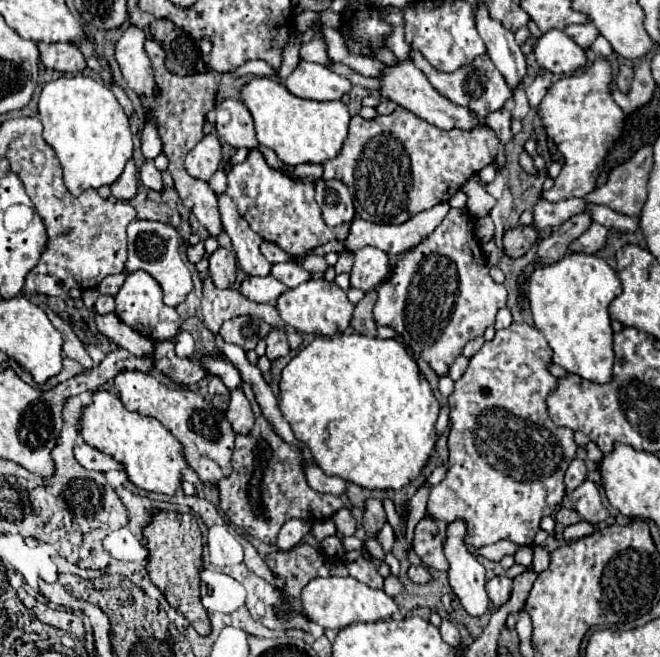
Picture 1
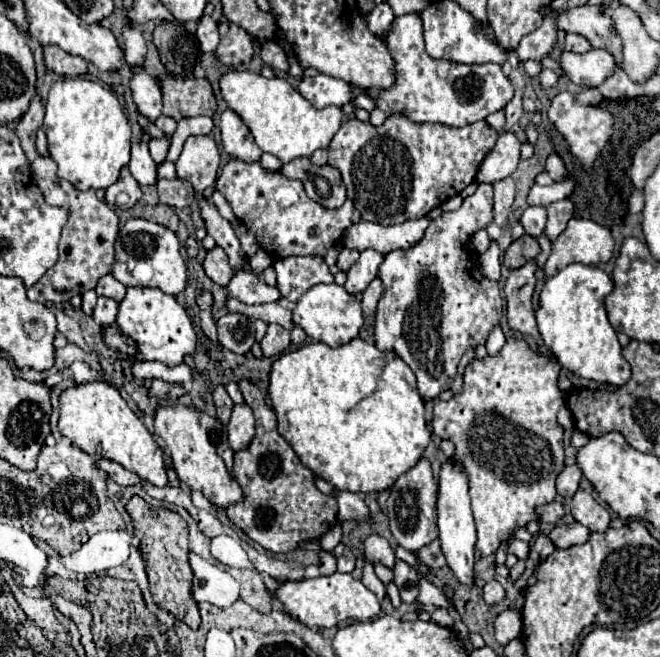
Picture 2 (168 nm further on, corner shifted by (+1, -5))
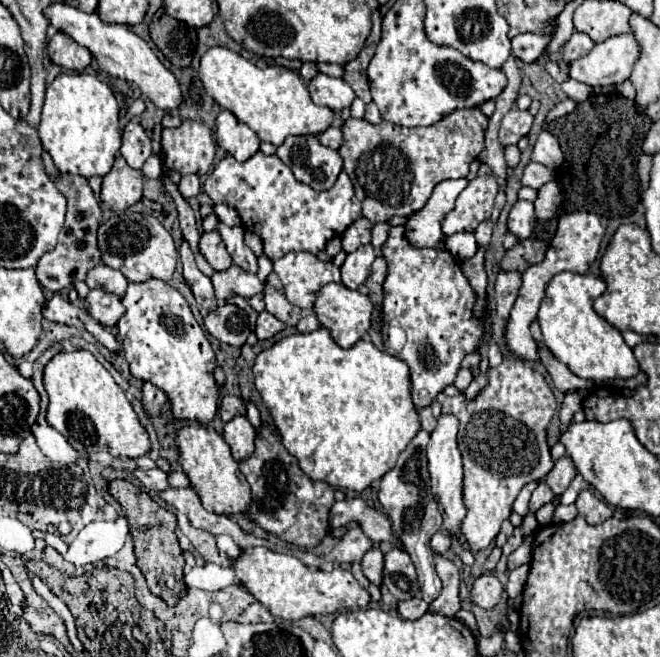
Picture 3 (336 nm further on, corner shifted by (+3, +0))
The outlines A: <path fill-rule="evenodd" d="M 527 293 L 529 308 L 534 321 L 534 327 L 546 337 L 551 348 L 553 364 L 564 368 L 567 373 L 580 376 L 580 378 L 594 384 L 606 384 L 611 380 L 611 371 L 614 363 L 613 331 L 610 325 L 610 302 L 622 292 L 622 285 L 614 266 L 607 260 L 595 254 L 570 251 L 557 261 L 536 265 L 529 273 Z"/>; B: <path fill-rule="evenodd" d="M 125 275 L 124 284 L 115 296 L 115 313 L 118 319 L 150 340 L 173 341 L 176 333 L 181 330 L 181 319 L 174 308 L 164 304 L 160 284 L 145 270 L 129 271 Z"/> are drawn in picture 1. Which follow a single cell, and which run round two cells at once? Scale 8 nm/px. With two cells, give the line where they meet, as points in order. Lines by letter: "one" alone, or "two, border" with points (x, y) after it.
A: one
B: one

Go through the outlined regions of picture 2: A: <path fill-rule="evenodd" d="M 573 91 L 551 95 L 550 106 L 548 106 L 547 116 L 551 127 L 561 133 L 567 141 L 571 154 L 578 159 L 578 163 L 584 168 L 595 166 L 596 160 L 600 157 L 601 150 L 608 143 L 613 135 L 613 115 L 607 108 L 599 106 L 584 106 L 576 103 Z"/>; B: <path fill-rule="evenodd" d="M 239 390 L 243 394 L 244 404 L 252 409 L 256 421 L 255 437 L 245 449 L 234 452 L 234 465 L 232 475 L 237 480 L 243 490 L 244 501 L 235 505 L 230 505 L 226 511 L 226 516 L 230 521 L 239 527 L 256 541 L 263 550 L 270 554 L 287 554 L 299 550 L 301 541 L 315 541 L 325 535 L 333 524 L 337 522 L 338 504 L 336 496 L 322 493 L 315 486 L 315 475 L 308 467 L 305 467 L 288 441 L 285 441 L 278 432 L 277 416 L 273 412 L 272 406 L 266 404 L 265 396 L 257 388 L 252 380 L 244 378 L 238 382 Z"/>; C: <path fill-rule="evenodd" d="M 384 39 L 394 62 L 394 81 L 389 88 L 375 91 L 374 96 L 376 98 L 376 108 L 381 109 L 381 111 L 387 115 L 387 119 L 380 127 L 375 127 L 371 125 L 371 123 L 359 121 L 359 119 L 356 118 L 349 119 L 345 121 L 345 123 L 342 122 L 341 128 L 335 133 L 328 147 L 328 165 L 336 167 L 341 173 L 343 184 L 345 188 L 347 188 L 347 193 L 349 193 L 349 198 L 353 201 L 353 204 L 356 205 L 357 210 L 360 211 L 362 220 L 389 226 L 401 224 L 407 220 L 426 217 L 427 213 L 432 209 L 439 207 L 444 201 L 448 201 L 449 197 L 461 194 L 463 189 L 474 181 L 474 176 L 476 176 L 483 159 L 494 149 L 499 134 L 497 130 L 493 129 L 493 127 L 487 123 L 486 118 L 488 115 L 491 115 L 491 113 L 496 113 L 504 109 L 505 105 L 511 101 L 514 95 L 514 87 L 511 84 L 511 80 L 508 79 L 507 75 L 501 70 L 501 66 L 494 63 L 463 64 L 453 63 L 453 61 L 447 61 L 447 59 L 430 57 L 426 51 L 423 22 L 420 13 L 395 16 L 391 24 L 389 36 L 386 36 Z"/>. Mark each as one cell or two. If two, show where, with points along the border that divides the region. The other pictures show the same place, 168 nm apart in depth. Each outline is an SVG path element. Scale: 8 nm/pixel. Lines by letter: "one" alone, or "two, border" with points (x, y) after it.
A: one
B: one
C: two, border (387, 117), (403, 114), (417, 123), (437, 122), (450, 126), (485, 120)

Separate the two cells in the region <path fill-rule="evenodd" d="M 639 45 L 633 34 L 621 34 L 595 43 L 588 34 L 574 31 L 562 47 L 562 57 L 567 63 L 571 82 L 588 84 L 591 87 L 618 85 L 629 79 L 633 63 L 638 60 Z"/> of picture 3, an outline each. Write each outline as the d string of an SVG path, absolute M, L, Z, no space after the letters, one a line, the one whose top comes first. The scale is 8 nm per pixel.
M574 31L566 44L562 47L562 57L567 64L577 60L593 49L595 42L591 40L588 34L583 32Z
M621 34L594 44L589 53L567 64L566 69L571 82L591 87L618 85L629 79L638 55L633 34Z

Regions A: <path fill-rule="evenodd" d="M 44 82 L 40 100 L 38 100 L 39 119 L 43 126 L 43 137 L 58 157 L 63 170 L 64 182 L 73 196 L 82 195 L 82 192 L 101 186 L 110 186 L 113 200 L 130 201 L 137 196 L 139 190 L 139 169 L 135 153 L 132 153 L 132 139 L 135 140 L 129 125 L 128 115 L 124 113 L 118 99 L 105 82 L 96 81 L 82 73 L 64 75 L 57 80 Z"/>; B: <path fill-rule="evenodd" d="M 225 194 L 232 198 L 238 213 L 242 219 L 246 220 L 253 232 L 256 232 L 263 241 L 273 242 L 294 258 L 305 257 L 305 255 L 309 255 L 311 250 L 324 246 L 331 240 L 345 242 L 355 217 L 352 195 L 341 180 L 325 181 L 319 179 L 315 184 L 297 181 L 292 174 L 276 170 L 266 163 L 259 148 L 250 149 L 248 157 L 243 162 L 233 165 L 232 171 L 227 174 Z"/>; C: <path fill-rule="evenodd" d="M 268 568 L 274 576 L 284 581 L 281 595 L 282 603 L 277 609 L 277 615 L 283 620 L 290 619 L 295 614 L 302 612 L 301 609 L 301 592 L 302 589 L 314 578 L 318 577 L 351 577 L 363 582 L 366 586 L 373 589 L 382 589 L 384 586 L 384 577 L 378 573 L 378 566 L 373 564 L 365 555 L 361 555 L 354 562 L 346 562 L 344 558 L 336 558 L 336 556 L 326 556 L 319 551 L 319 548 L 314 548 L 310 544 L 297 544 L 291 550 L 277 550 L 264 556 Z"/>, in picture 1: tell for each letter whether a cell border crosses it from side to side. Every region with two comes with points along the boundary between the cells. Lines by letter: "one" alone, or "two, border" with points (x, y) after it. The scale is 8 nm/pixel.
A: two, border (134, 158), (132, 157), (124, 165), (123, 170), (110, 186)
B: two, border (315, 184), (314, 199), (323, 221), (329, 226), (350, 223)
C: one

